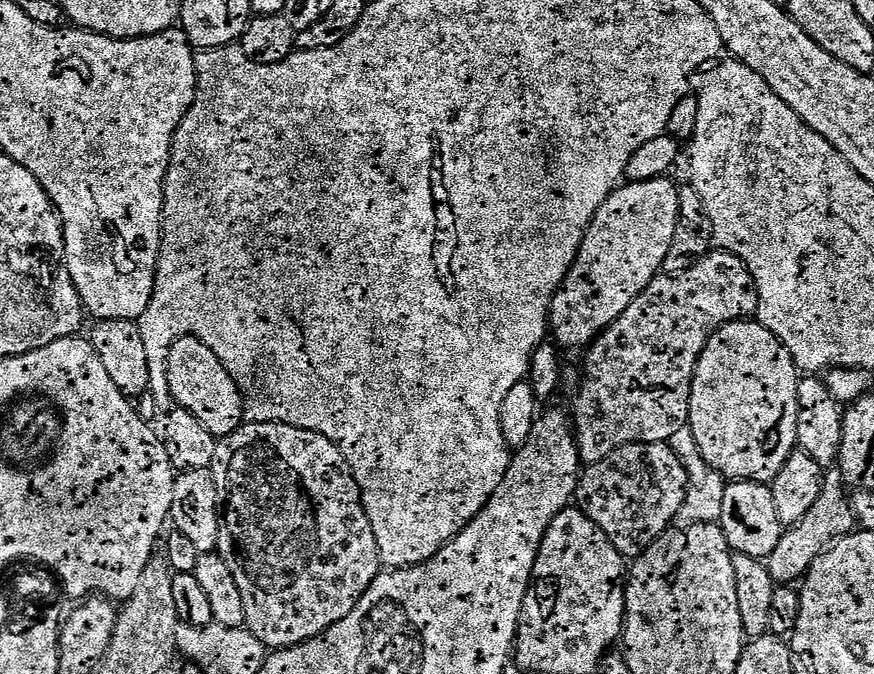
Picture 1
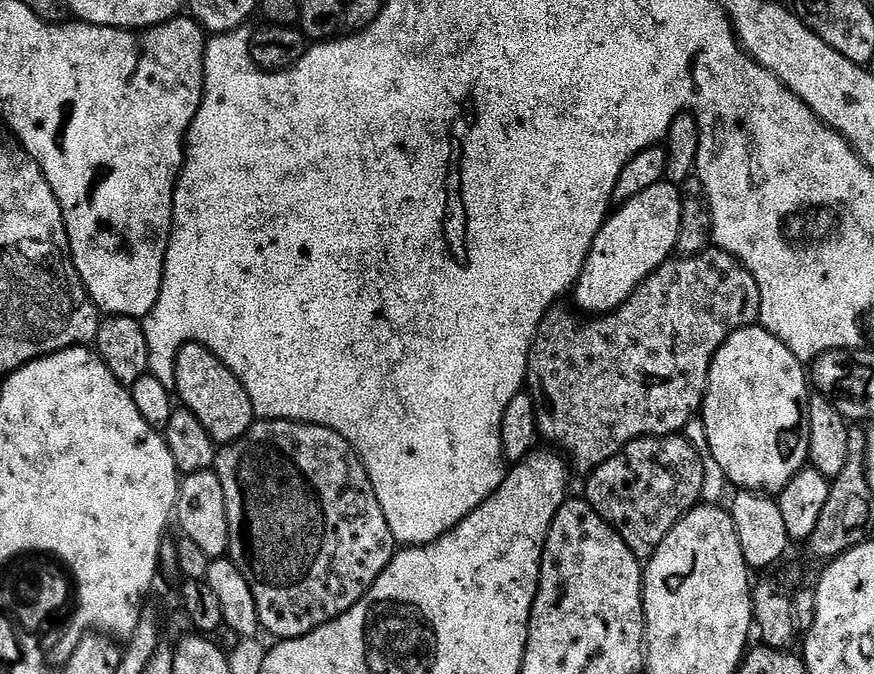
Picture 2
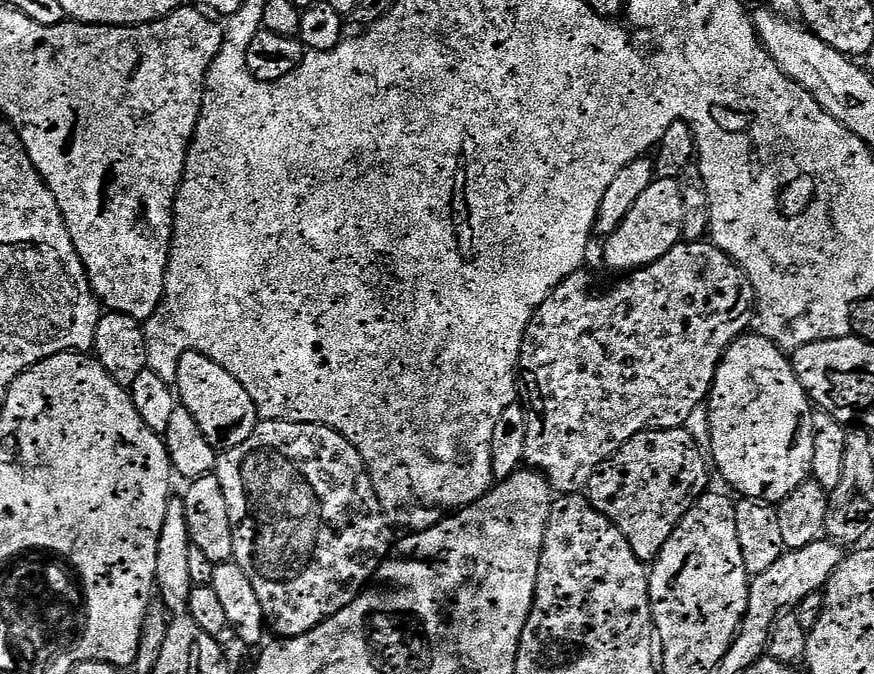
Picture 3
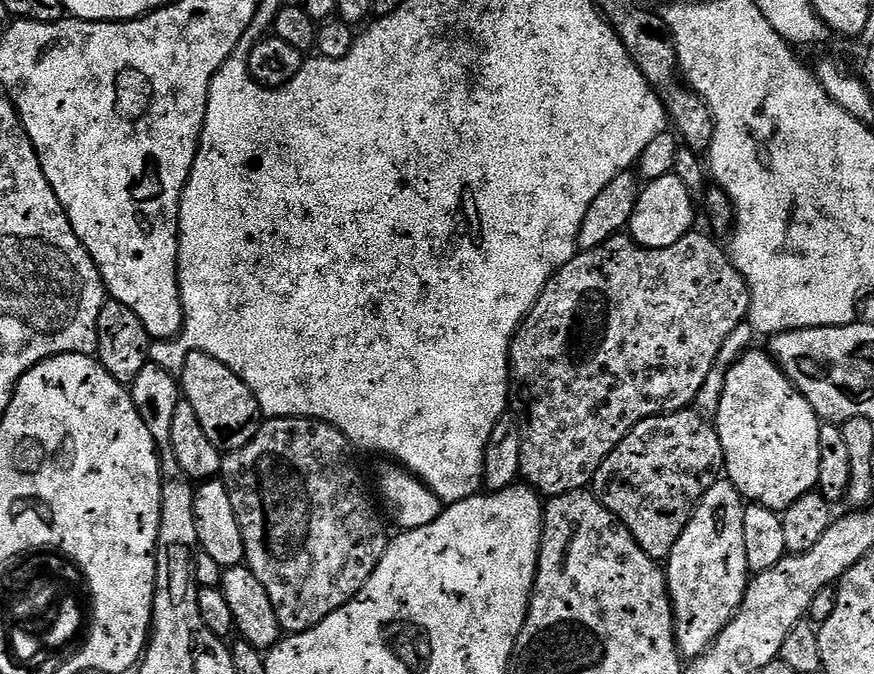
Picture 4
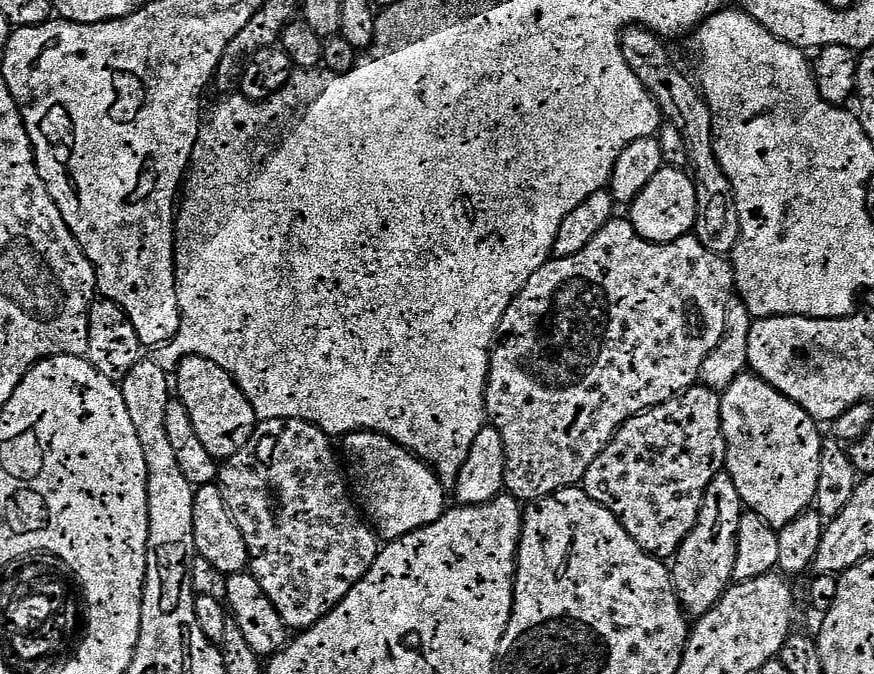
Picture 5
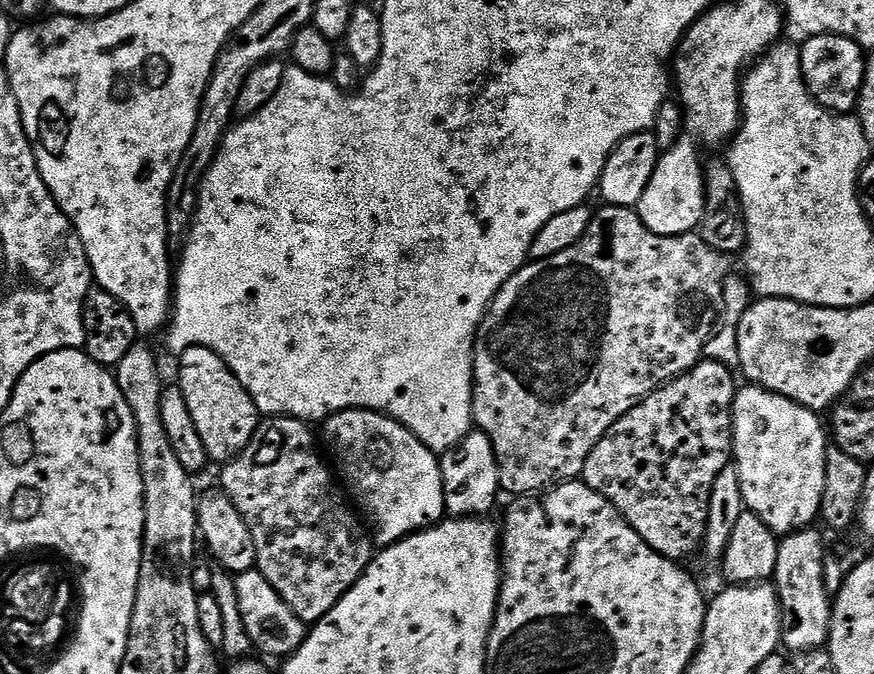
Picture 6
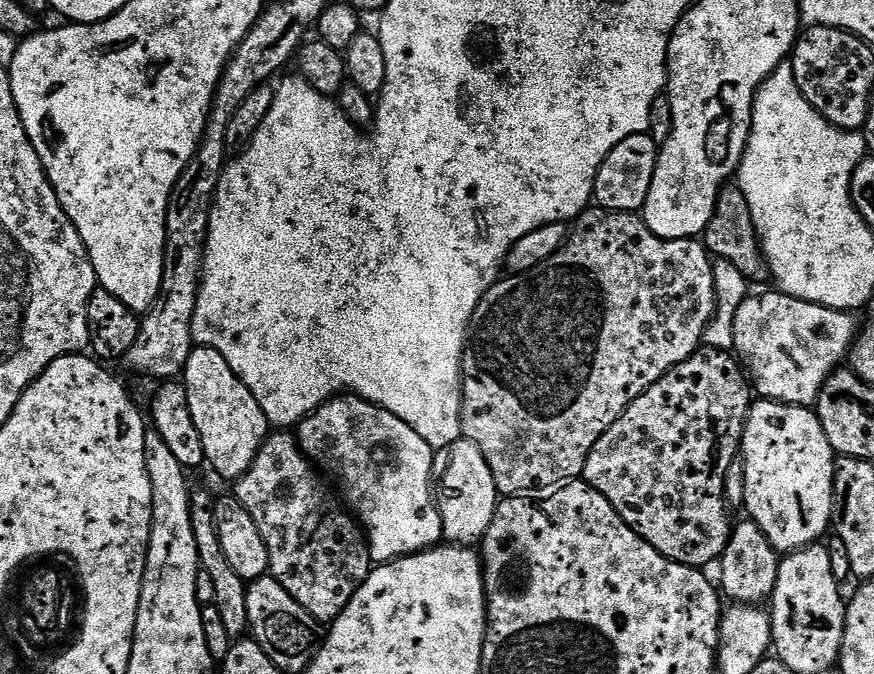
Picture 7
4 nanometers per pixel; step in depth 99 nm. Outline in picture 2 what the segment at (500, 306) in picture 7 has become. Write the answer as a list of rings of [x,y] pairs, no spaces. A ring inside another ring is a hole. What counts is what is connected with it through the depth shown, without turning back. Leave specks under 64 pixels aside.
[[[709,250],[698,256],[669,259],[654,274],[650,274],[636,287],[636,292],[615,312],[592,318],[589,324],[576,324],[572,316],[563,316],[559,310],[553,310],[544,317],[536,340],[532,344],[532,351],[528,353],[527,391],[536,403],[536,427],[539,435],[565,448],[563,451],[569,457],[580,463],[584,474],[591,473],[599,464],[604,464],[609,458],[621,452],[631,440],[639,440],[645,436],[670,436],[683,433],[684,427],[701,411],[704,402],[704,391],[708,385],[710,366],[716,351],[724,344],[725,338],[740,328],[753,327],[760,319],[760,295],[758,282],[748,273],[748,269],[740,263],[731,252]]]

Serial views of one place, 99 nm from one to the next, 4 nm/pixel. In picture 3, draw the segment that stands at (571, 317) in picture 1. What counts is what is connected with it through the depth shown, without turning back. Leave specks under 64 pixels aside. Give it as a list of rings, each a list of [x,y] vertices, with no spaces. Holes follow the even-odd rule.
[[[653,180],[652,184],[630,206],[630,214],[622,218],[618,230],[603,241],[604,260],[619,274],[631,274],[638,268],[653,264],[662,254],[666,254],[682,237],[682,190],[676,180]]]

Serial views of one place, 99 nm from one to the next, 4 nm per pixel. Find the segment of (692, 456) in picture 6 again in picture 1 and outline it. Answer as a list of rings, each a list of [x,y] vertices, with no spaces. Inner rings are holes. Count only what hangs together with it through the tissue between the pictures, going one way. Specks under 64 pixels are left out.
[[[671,443],[627,444],[581,471],[574,500],[625,558],[635,558],[673,527],[687,493],[686,466]]]

